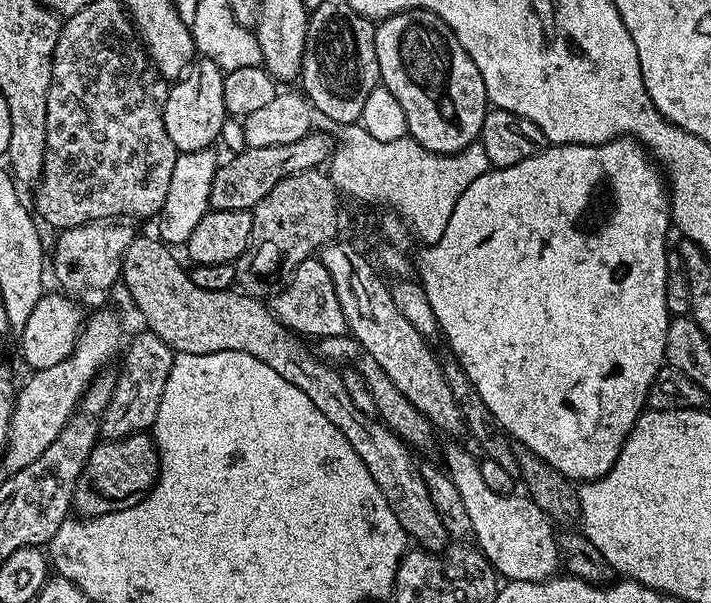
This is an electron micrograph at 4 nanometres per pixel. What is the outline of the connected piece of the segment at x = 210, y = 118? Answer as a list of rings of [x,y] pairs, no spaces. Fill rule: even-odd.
[[[193,59],[183,76],[169,87],[164,103],[166,134],[174,142],[177,153],[206,150],[221,139],[226,113],[222,102],[222,82],[224,72],[212,60]]]

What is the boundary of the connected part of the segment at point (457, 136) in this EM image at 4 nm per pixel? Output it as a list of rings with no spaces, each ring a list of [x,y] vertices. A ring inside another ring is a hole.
[[[410,8],[407,12],[388,16],[376,24],[374,46],[378,54],[380,84],[388,87],[402,106],[407,135],[411,139],[417,140],[426,150],[443,156],[452,156],[479,141],[482,122],[490,110],[486,86],[482,74],[478,74],[478,66],[474,66],[474,58],[462,50],[462,42],[454,38],[450,26],[446,26],[442,18],[421,8]]]

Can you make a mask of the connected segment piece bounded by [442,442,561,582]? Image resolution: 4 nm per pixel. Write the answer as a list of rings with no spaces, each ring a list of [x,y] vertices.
[[[452,442],[445,450],[442,464],[465,502],[475,547],[484,553],[484,557],[505,581],[538,582],[553,579],[561,562],[552,521],[542,514],[542,510],[538,510],[536,503],[529,500],[527,495],[494,494],[494,490],[482,482],[480,460],[456,443],[460,442]]]

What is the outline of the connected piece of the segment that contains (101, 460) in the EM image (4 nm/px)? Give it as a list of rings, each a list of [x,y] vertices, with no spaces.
[[[139,432],[121,440],[100,440],[92,448],[82,474],[74,486],[72,507],[80,518],[91,518],[117,512],[134,506],[148,496],[160,473],[160,456],[156,452],[156,441],[148,432]]]

